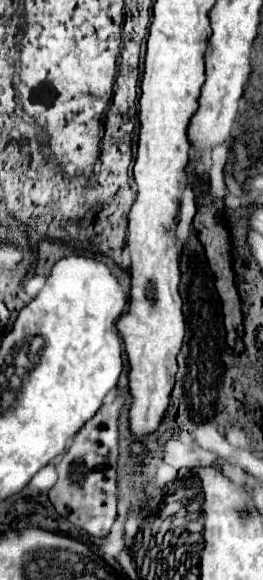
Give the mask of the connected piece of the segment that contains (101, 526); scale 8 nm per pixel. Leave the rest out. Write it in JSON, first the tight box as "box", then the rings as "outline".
{"box":[50,399,122,537],"outline":[[[122,399],[106,403],[80,429],[70,449],[56,463],[58,481],[50,489],[50,503],[56,513],[94,537],[106,537],[116,519],[116,461],[118,461],[118,413]]]}

